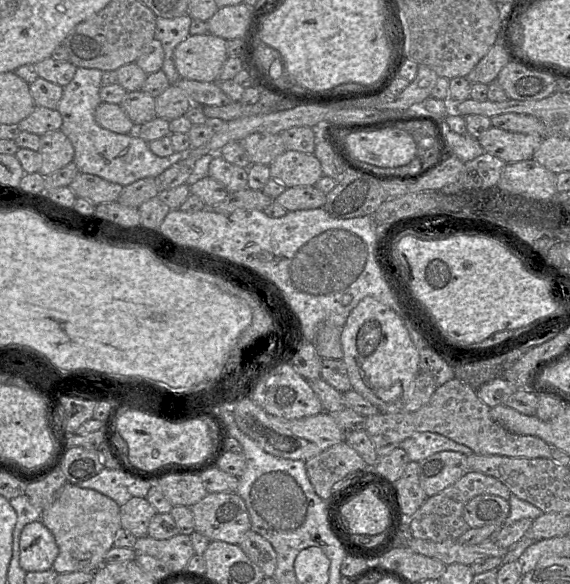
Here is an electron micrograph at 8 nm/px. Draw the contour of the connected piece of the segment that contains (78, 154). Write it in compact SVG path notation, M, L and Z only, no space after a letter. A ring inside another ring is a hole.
M77 68L71 82L63 87L63 95L57 106L57 111L62 117L60 130L68 137L74 148L73 163L78 172L93 174L125 187L143 178L157 178L167 168L186 159L188 151L159 157L136 132L119 134L97 124L95 110L101 103L102 73L98 69Z

